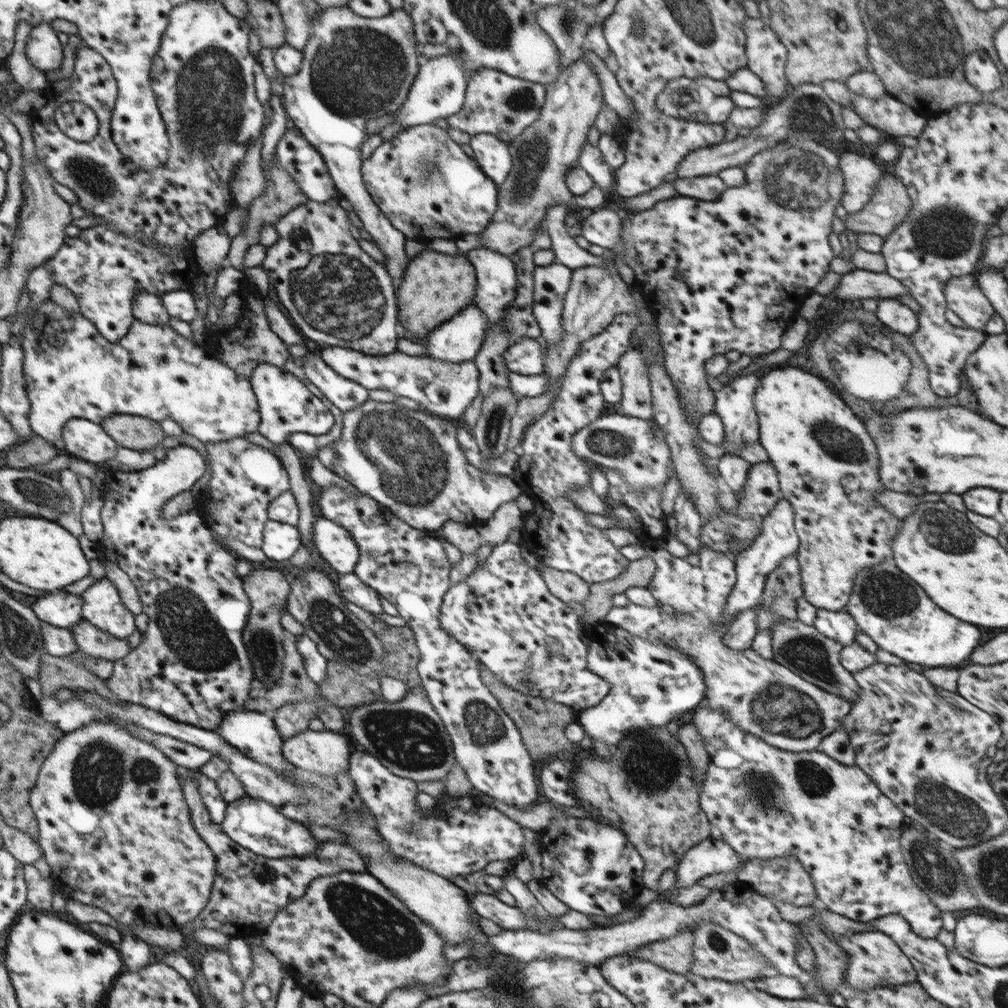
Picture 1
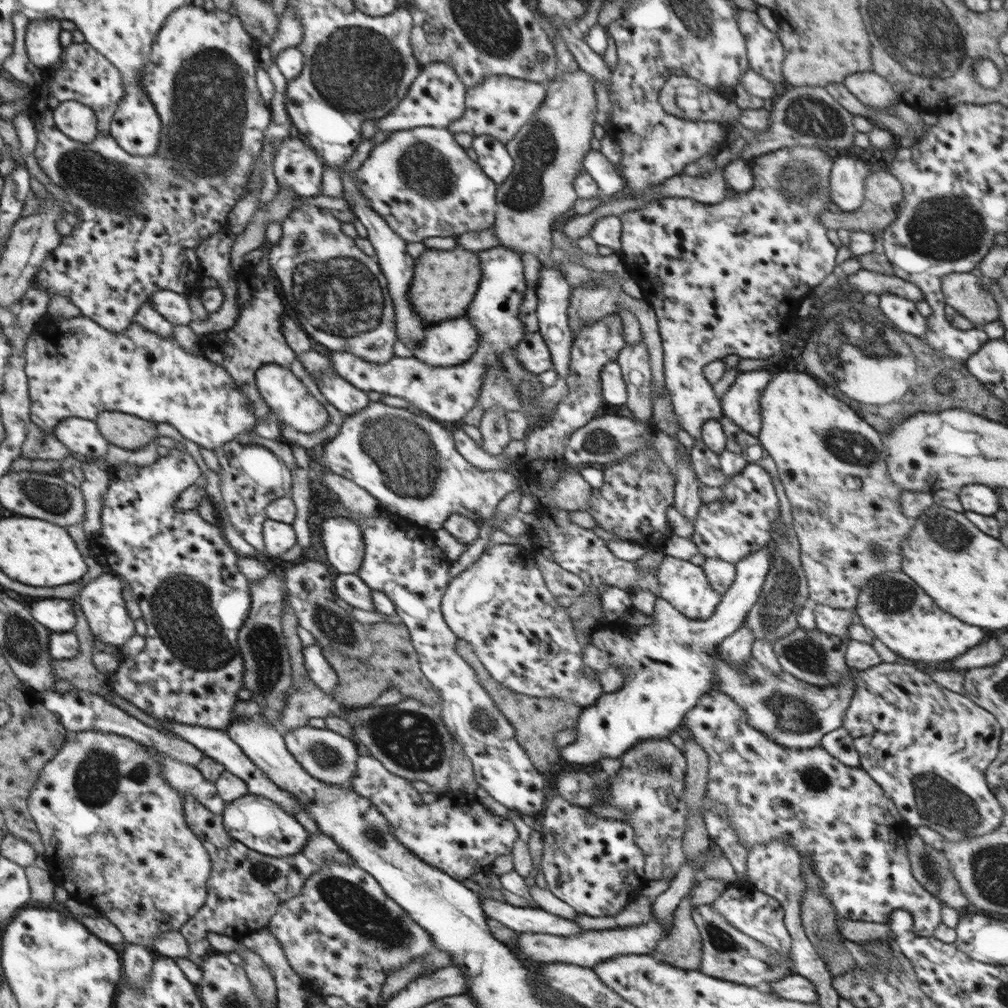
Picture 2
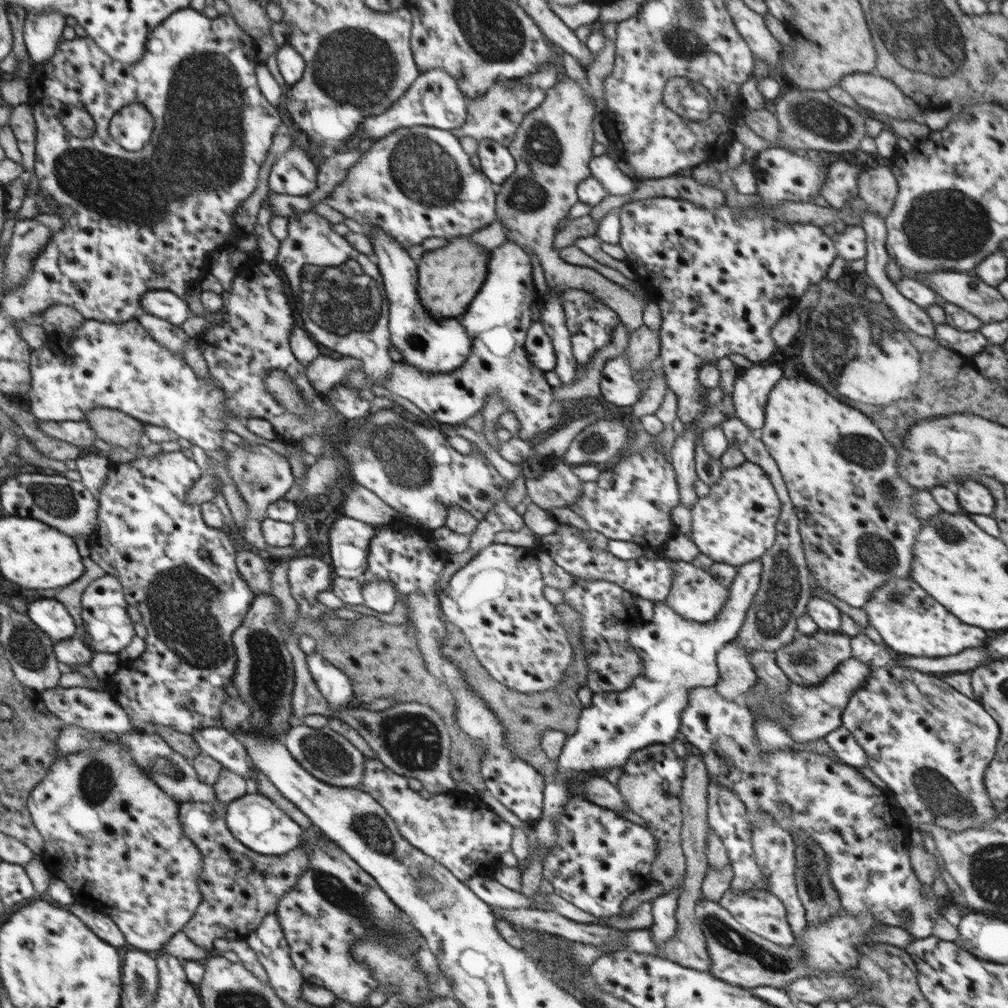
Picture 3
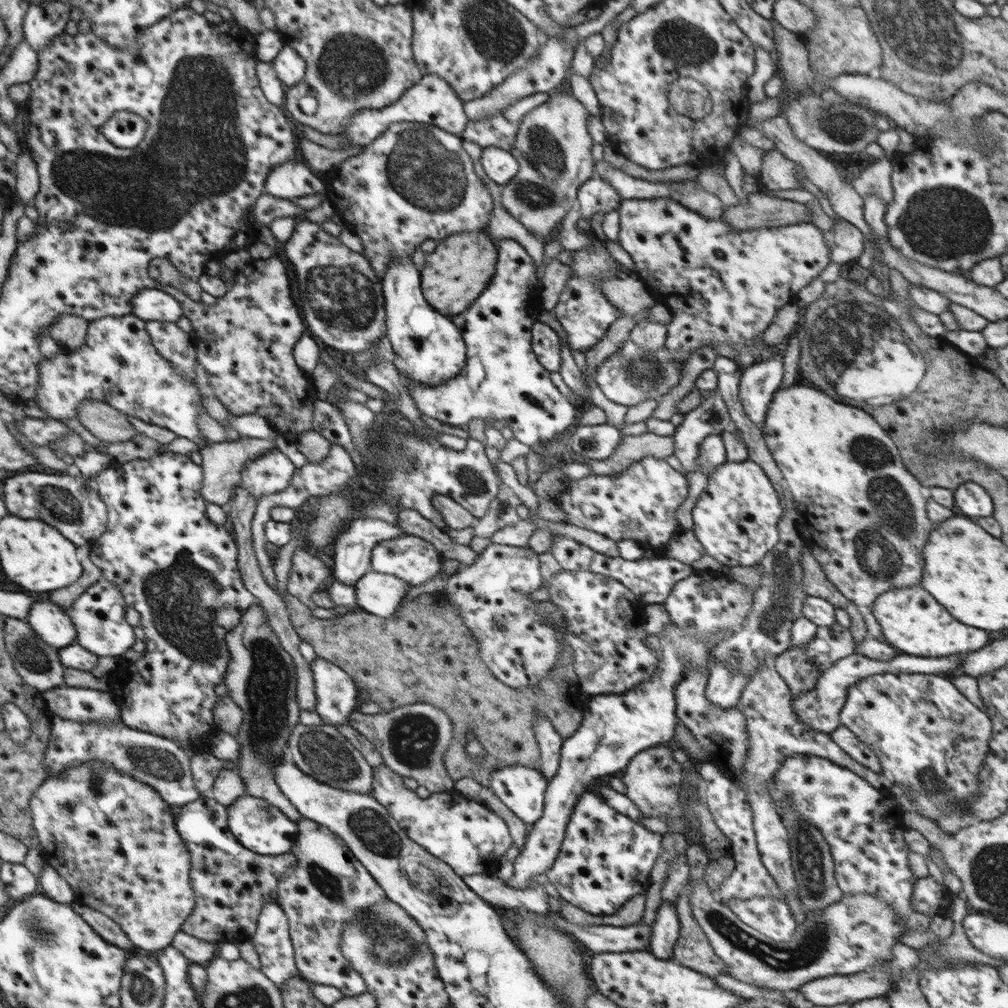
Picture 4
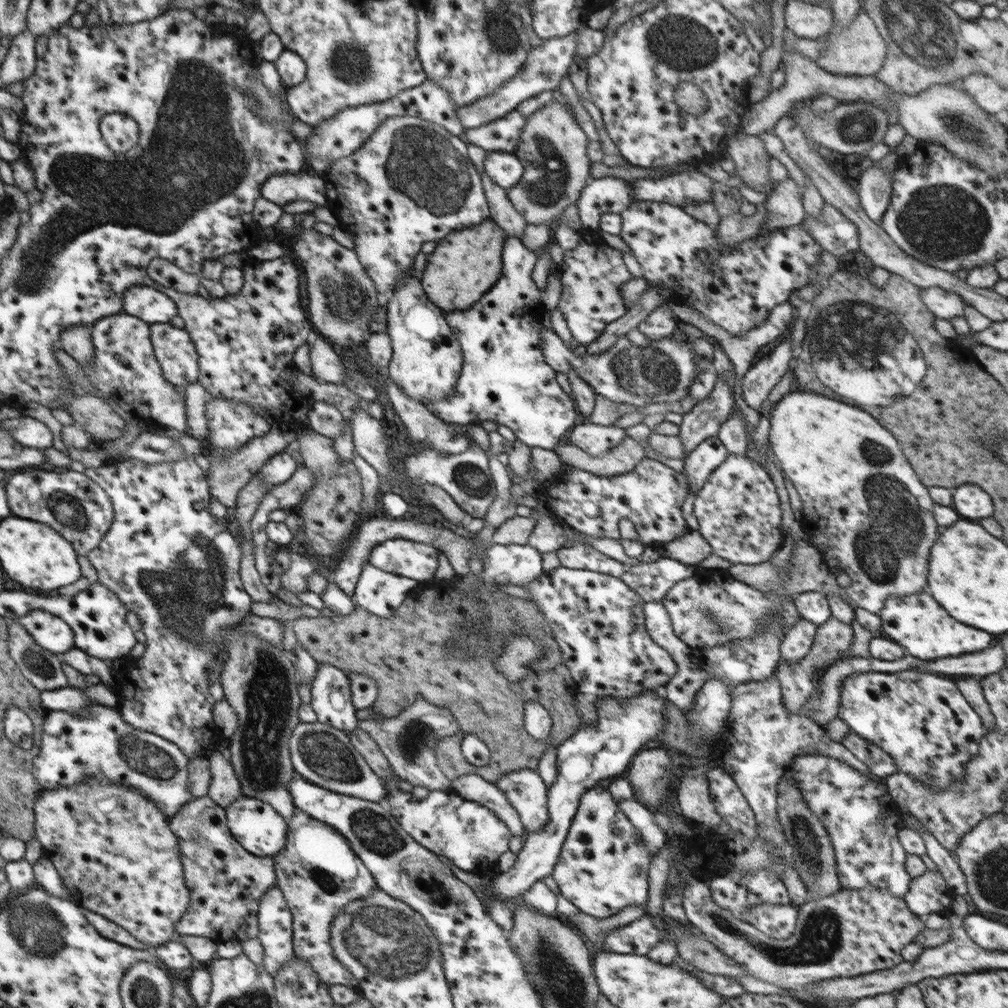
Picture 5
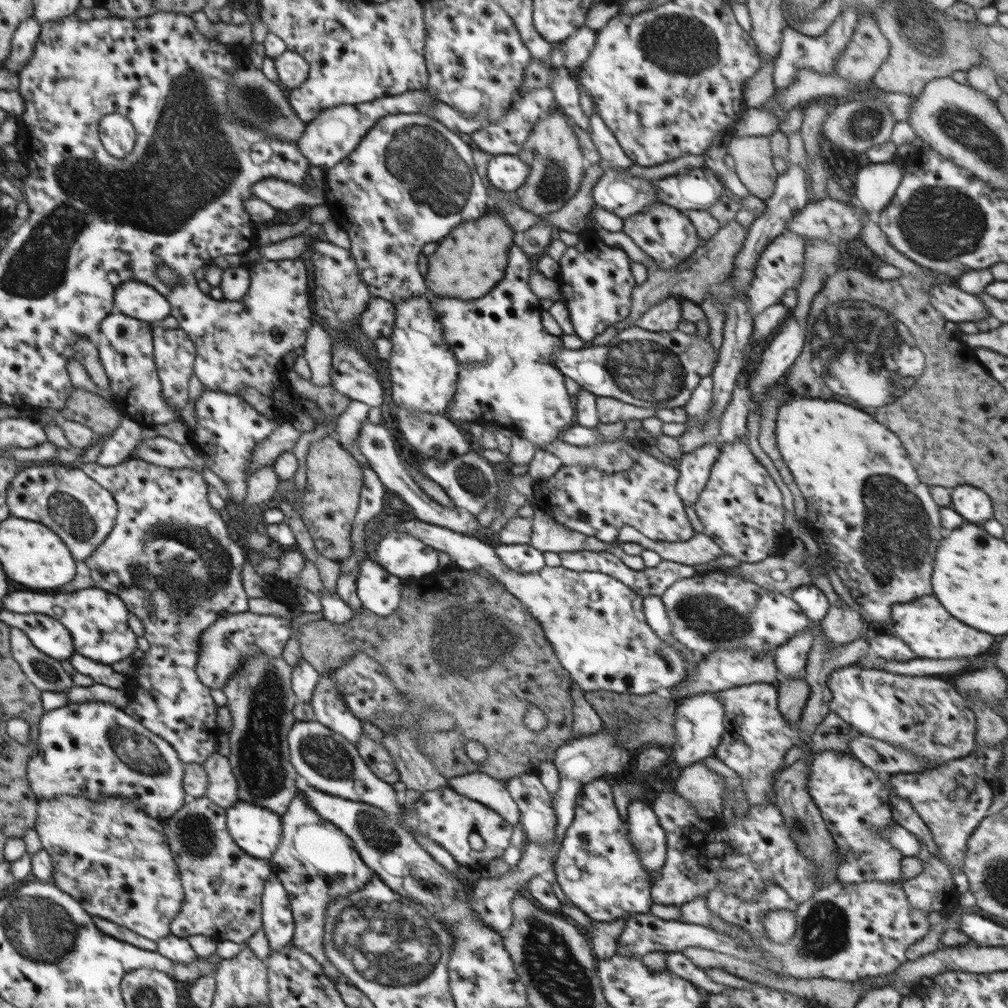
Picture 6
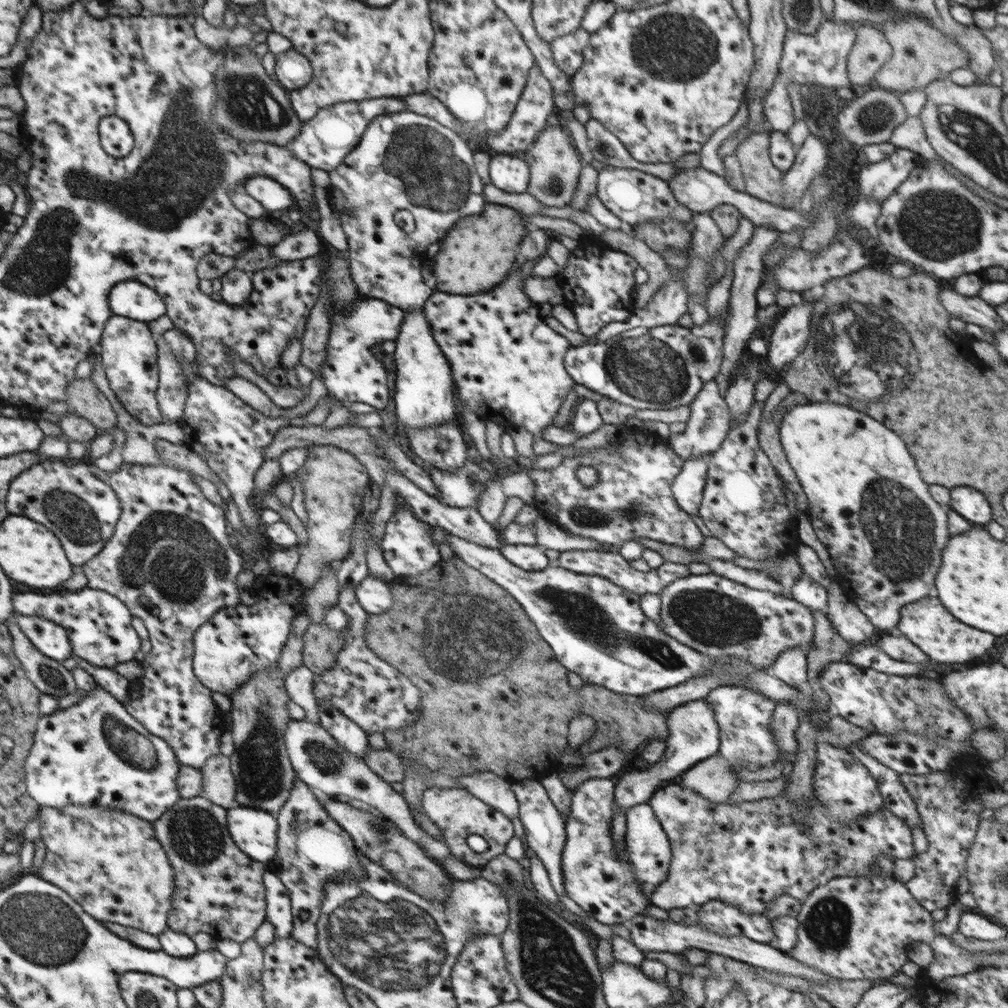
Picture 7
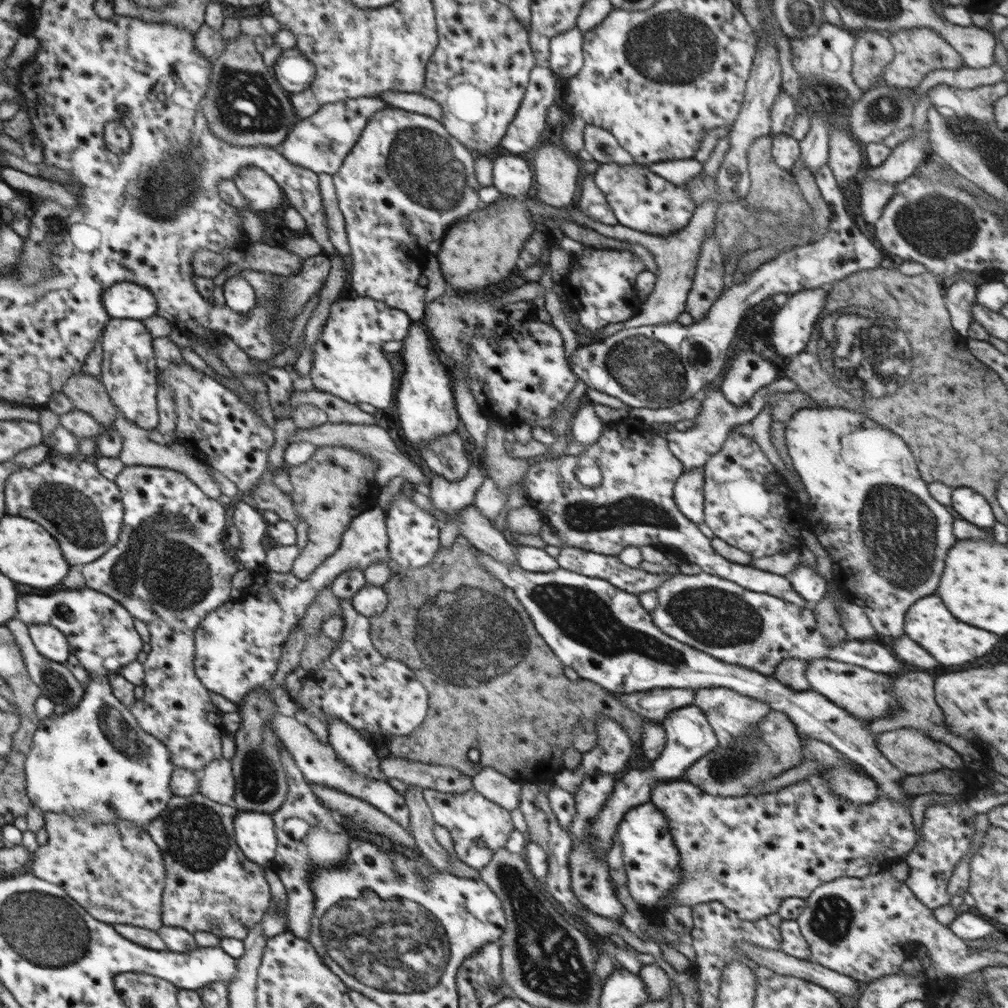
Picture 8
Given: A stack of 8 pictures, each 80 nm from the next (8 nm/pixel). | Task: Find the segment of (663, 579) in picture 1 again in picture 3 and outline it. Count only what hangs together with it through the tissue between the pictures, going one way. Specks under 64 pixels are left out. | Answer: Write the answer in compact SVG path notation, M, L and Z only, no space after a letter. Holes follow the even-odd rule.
M683 561L672 562L674 578L665 603L686 621L692 623L714 623L731 595L729 587L720 584L709 572Z

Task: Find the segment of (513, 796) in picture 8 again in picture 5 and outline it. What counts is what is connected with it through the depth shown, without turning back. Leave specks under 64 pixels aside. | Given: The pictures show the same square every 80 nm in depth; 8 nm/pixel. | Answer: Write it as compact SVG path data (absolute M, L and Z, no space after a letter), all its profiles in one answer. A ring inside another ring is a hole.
M470 774L451 781L450 790L466 800L484 805L506 823L514 835L524 836L526 830L518 811L510 804L506 794L496 783L489 783L485 778Z

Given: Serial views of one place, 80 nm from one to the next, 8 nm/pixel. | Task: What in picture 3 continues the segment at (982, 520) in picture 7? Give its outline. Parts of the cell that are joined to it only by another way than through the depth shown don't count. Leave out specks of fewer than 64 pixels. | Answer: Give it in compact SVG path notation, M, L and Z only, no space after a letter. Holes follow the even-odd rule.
M964 482L958 488L958 502L965 514L993 517L996 502L992 494L978 482Z

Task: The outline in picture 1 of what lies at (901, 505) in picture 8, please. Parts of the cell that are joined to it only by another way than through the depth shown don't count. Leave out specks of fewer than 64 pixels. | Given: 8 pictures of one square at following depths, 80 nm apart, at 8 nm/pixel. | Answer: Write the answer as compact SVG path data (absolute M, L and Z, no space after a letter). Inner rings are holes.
M780 368L780 370L766 369L761 372L762 377L759 387L754 395L754 406L759 416L759 443L765 448L771 464L777 470L777 477L780 486L780 495L786 498L786 501L794 508L794 525L796 533L799 537L799 548L796 560L801 573L801 581L803 588L803 596L805 599L815 606L818 610L824 609L829 611L842 611L847 606L855 578L866 569L880 565L888 560L892 560L892 541L898 535L898 529L902 527L902 519L894 518L892 514L888 514L886 508L880 506L876 502L876 495L885 490L879 475L879 454L875 440L867 431L863 420L855 415L820 378L798 370L798 368Z

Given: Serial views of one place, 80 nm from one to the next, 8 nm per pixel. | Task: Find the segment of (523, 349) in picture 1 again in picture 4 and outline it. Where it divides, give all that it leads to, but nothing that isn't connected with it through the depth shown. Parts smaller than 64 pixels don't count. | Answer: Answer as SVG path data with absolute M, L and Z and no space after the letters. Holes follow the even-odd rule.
M537 320L532 327L532 348L539 363L554 373L562 364L561 344L557 332L549 325Z

